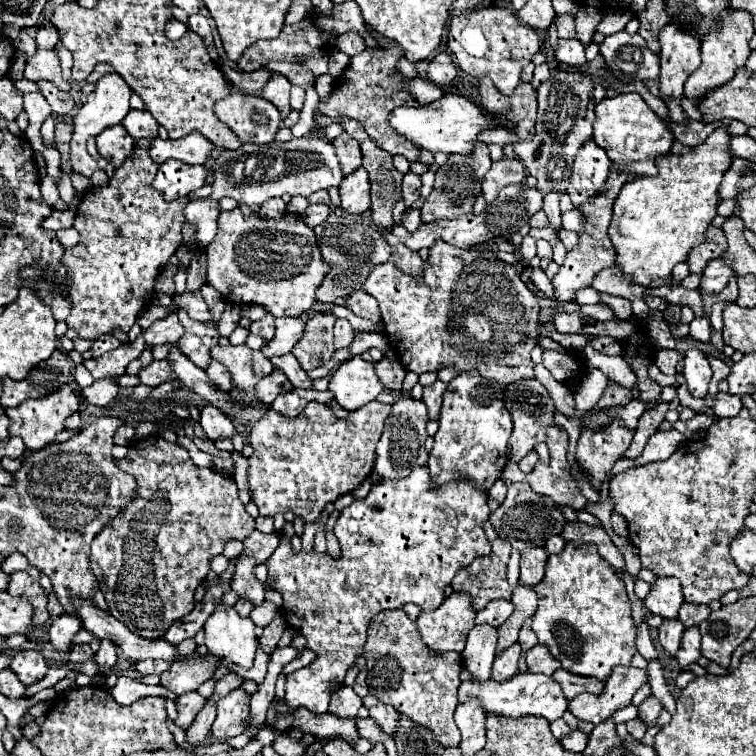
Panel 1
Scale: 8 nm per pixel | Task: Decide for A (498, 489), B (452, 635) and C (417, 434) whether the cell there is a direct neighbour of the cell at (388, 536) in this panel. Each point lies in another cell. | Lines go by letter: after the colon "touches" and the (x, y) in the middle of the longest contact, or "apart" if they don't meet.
A: touches (487, 501)
B: touches (436, 607)
C: touches (404, 476)

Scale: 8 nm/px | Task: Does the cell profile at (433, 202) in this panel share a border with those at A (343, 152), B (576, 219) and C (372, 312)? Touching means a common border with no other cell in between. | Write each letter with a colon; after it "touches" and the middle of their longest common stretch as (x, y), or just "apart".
A: apart
B: apart
C: apart

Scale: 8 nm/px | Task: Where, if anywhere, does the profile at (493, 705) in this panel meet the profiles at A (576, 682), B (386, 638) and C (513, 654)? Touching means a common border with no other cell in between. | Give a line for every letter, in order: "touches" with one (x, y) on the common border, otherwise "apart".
A: touches (560, 687)
B: touches (457, 692)
C: touches (505, 680)

